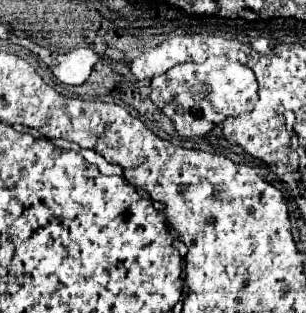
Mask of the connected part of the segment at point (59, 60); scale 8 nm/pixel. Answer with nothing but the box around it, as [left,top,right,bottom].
[22,39,102,85]

